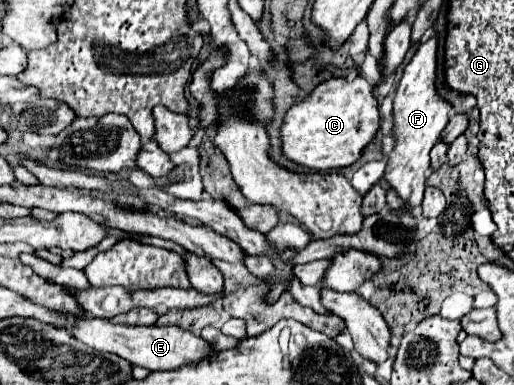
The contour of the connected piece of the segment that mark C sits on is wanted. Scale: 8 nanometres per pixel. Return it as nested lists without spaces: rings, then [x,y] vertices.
[[[338,77],[328,79],[312,89],[312,93],[290,107],[284,115],[284,123],[280,127],[280,145],[284,159],[316,169],[342,169],[352,165],[362,149],[372,143],[380,125],[378,101],[374,97],[372,85],[364,77],[356,77],[352,81]]]

